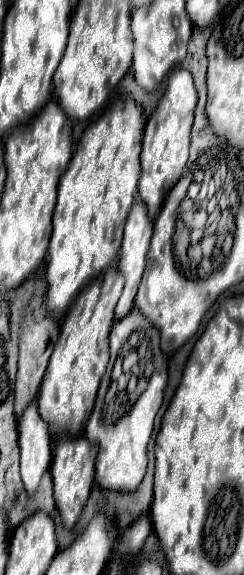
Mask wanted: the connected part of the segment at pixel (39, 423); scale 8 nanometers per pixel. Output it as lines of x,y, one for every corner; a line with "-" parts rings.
36,401
28,405
18,421
20,445
20,473
28,495
32,497
40,485
42,475
52,463
52,439
46,421
38,413

